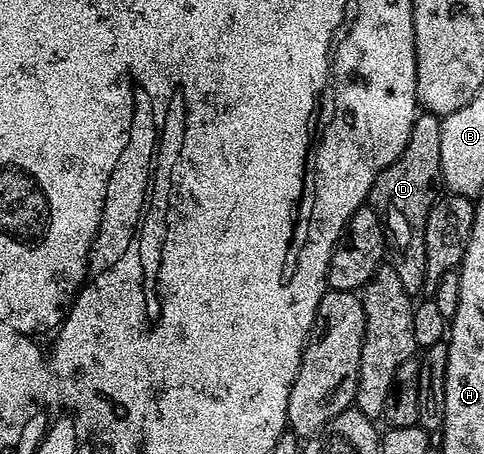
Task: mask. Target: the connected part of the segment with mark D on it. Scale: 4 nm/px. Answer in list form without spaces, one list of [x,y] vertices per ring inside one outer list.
[[[427,111],[417,116],[402,155],[398,155],[398,159],[394,159],[394,163],[390,163],[378,179],[374,179],[374,187],[368,196],[368,201],[384,224],[391,267],[398,271],[398,279],[409,295],[421,292],[426,280],[426,219],[430,215],[430,207],[438,200],[436,185],[438,189],[442,163],[440,122],[441,118]]]

